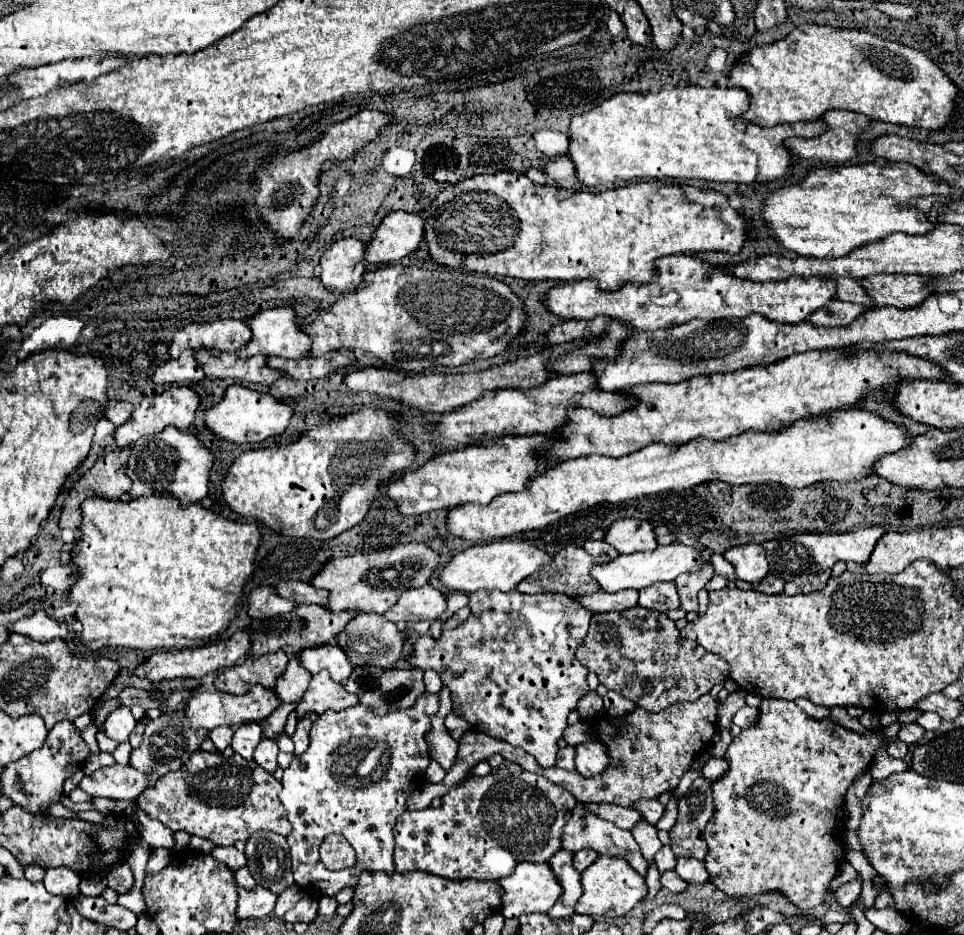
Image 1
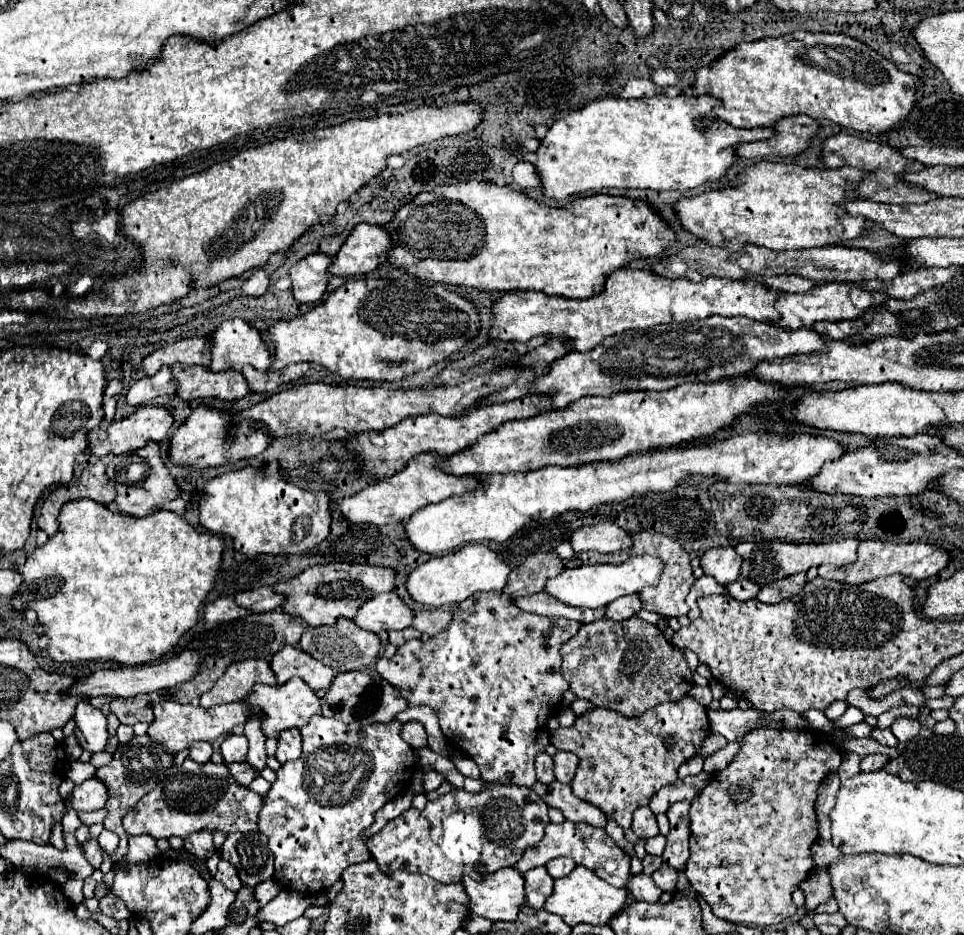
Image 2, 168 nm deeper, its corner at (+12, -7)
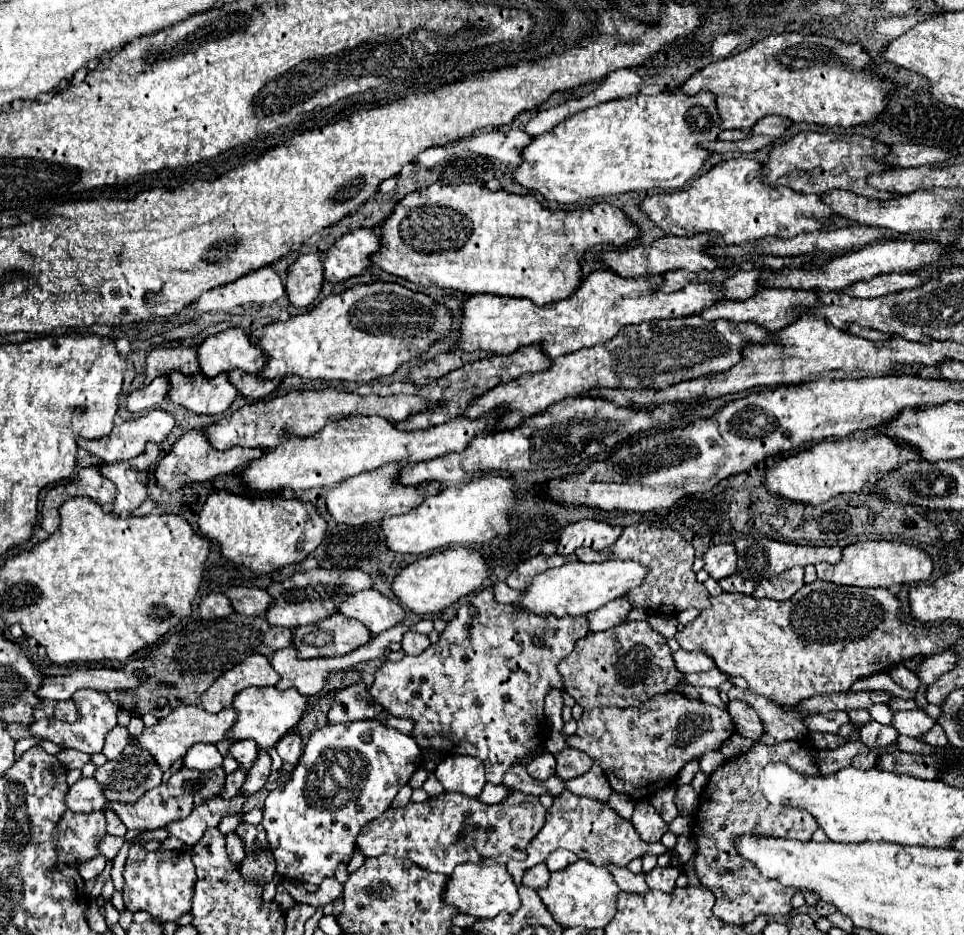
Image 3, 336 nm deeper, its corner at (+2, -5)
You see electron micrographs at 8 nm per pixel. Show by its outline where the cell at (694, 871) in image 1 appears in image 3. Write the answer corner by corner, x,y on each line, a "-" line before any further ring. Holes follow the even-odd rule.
668,865
668,867
656,867
654,871
646,873
646,885
650,889
658,889
658,891
670,893
676,887
678,875
680,875
680,871
676,867
672,867
672,865

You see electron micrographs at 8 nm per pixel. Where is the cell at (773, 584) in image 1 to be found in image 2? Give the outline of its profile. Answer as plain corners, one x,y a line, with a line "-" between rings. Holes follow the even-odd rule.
740,577
736,583
726,585
726,589
728,589
728,593
730,593
734,599
738,599
738,601
748,601
748,599
754,599
754,597
758,595
760,585
752,583
752,581
744,579
744,577

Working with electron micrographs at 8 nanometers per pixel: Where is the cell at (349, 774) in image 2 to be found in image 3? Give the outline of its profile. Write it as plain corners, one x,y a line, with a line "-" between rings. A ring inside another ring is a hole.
354,721
346,725
326,725
310,735
304,747
300,763
294,767
284,789
274,789
266,797
266,813
262,827
266,829
266,839
270,851
276,859
276,871
284,879
294,879
300,883
320,885
326,877
334,875
340,863
348,863
354,851
354,837
358,829
372,819
378,819
396,797
398,789
408,783
410,775
422,765
422,751
410,735
398,729
388,729
380,721

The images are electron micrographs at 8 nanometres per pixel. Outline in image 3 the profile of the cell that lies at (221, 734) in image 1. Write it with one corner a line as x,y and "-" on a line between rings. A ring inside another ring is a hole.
198,743
182,757
182,767
186,769
198,769
198,771
210,771
222,765
222,755
218,753
216,745

